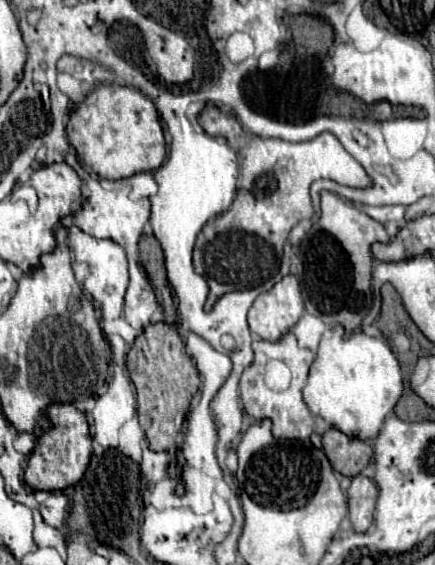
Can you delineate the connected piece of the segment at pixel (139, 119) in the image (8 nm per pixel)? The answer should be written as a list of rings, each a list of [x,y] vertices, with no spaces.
[[[97,85],[83,103],[79,103],[67,123],[67,137],[69,143],[75,147],[79,159],[83,165],[91,167],[101,179],[125,179],[141,171],[155,171],[165,159],[165,139],[163,129],[159,123],[157,109],[149,97],[145,97],[141,91],[125,85]]]

